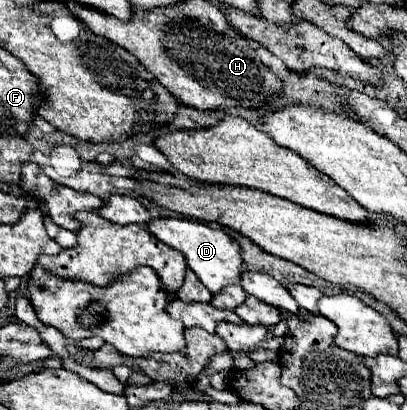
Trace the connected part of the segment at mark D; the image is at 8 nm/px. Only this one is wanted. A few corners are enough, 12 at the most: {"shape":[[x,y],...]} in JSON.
{"shape":[[190,218],[144,226],[216,294],[240,284],[240,246]]}

